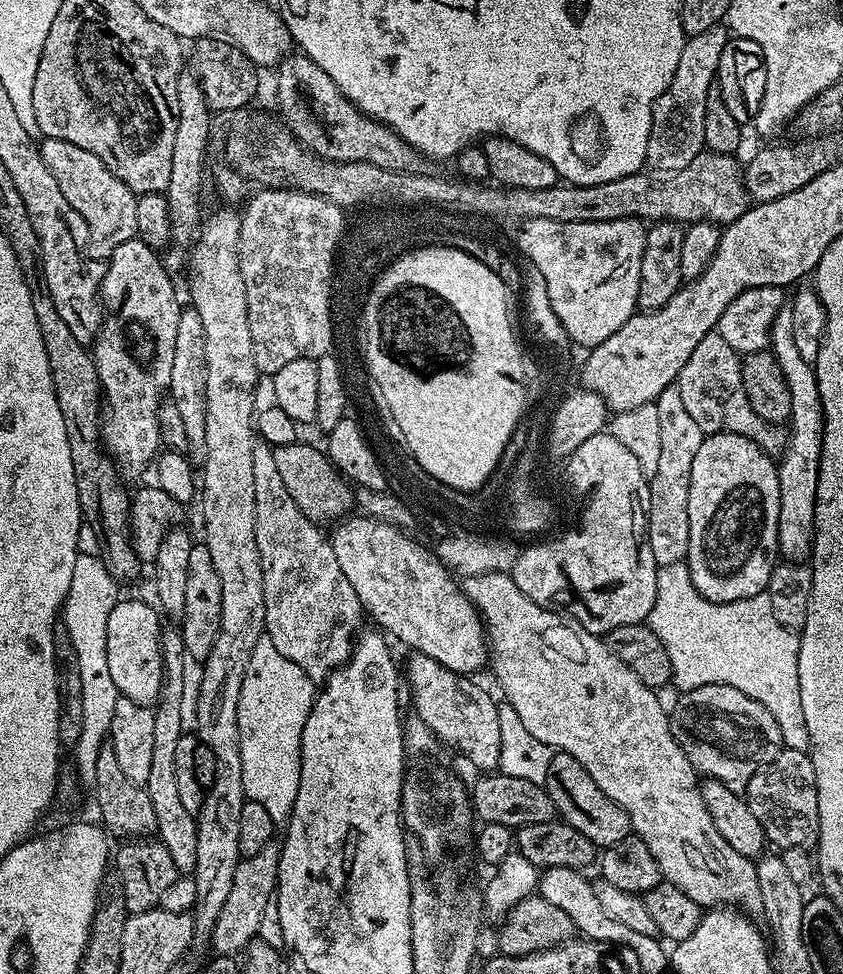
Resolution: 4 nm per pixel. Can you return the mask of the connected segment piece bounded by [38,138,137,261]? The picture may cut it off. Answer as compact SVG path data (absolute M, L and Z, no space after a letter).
M44 138L39 141L38 147L42 162L46 162L50 174L54 174L66 202L70 202L70 206L82 214L82 222L86 222L89 252L97 260L107 261L112 251L122 246L122 242L136 236L134 206L137 193L130 191L126 182L114 178L102 158L90 154L90 150L82 150L82 146L74 146L74 142L62 142L62 138Z

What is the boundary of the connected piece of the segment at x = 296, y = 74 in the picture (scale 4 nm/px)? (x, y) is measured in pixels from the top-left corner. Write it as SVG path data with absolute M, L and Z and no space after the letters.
M289 54L275 69L276 104L280 107L279 119L302 147L334 162L370 162L388 172L428 172L429 161L411 148L392 128L371 120L359 112L334 86L334 78L322 70L308 56Z

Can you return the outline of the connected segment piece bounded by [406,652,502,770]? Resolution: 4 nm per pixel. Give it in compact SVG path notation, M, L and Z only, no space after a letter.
M417 652L409 655L408 672L406 668L406 684L412 687L412 704L414 715L422 718L426 726L436 735L437 741L456 752L461 752L470 763L480 770L496 770L500 767L500 747L502 746L502 733L498 731L498 714L500 713L497 701L492 701L492 696L484 688L475 684L475 679L467 675L451 672L446 666L434 662L426 654Z

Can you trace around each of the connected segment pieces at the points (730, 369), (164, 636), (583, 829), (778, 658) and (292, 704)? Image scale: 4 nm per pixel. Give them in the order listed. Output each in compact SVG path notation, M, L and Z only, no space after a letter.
M713 330L694 346L694 354L686 358L686 366L682 366L679 378L676 379L678 390L682 390L682 402L686 405L690 418L702 430L705 436L713 436L719 432L730 434L742 434L756 443L761 450L769 454L780 454L784 451L784 445L788 443L788 432L779 424L767 424L754 410L750 410L750 398L746 398L746 390L742 386L742 374L740 373L741 357L733 353L731 346L722 338L720 333Z
M175 623L165 624L165 628L160 632L160 697L157 698L156 704L154 700L152 708L154 714L153 757L145 788L150 796L150 802L153 803L157 839L166 846L170 858L174 860L175 868L182 874L190 874L195 871L197 866L197 824L195 815L186 810L186 806L179 799L174 767L175 751L185 731L184 716L180 711L184 708L184 660L186 661L186 653L183 633Z
M556 752L550 762L550 770L546 770L544 788L554 802L559 819L578 830L579 834L584 834L597 849L614 846L614 842L622 842L622 838L632 832L632 823L626 810L602 794L598 782L586 774L586 766L582 766L578 758L570 758L570 754L565 752Z
M687 563L671 564L657 571L654 606L646 623L654 630L654 634L658 634L658 642L666 646L666 654L670 654L672 684L680 687L681 693L711 684L734 686L734 690L742 690L746 698L762 702L762 706L766 706L766 710L774 714L782 730L784 748L793 748L799 752L809 751L810 734L806 726L806 714L802 714L802 694L798 686L800 638L793 629L782 626L782 622L774 618L767 591L742 598L738 602L710 602L702 598L698 590L694 590Z
M267 634L258 638L258 646L246 662L242 694L238 694L238 738L242 750L242 786L245 797L270 814L273 825L287 825L292 816L294 798L300 781L300 743L302 730L309 727L312 703L318 700L318 688L286 654L278 654Z

